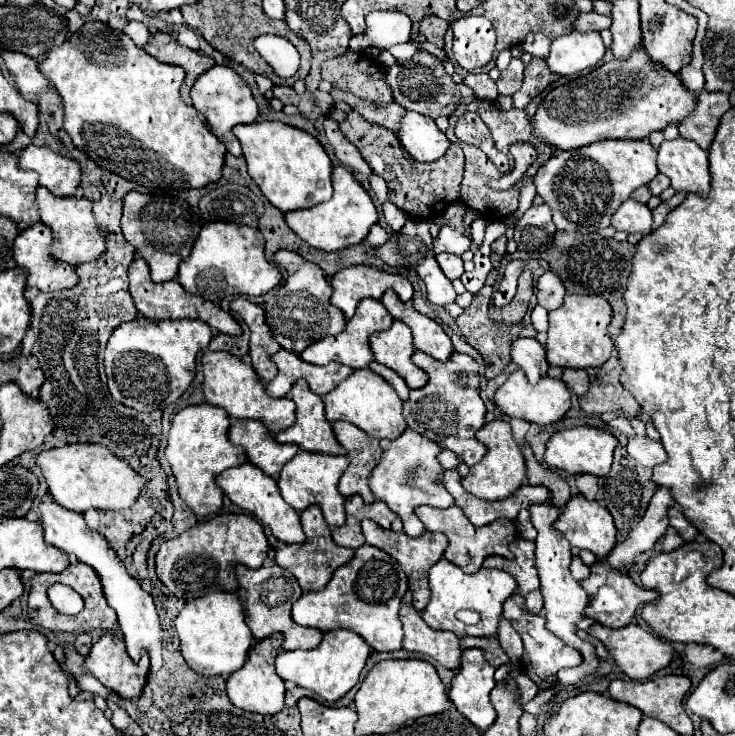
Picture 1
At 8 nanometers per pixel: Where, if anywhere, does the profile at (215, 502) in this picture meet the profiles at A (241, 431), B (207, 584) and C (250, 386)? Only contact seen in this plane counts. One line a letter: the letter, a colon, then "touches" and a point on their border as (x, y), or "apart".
A: touches (233, 444)
B: touches (211, 516)
C: touches (218, 407)

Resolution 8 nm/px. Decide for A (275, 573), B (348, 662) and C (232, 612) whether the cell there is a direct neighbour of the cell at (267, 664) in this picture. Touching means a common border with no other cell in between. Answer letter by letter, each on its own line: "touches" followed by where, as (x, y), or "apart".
A: touches (270, 635)
B: touches (274, 668)
C: touches (245, 660)

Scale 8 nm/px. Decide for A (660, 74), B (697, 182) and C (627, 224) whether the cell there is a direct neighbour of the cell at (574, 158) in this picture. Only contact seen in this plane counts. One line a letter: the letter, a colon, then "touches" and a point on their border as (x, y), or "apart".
A: touches (602, 139)
B: touches (655, 162)
C: touches (617, 209)

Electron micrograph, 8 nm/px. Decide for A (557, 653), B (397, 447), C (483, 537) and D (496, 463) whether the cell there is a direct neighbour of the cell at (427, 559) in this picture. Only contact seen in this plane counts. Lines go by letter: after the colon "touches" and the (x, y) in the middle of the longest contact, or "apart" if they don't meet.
A: apart
B: touches (412, 536)
C: touches (445, 537)
D: apart

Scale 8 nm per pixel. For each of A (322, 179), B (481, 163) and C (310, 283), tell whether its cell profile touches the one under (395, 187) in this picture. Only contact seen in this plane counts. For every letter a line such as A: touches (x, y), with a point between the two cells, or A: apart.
A: apart
B: touches (463, 171)
C: apart

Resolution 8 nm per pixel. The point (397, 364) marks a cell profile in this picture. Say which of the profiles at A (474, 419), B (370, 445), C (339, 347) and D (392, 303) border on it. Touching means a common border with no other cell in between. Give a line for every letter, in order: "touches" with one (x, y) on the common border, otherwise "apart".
A: touches (421, 369)
B: apart
C: touches (372, 335)
D: touches (409, 329)

